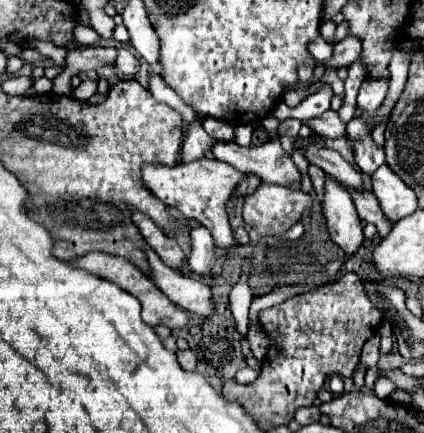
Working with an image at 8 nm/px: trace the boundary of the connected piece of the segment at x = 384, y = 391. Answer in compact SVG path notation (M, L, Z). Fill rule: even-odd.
M379 377L377 381L375 381L375 395L379 397L379 399L387 399L393 391L397 391L399 387L391 381L391 379L387 379L387 377Z

